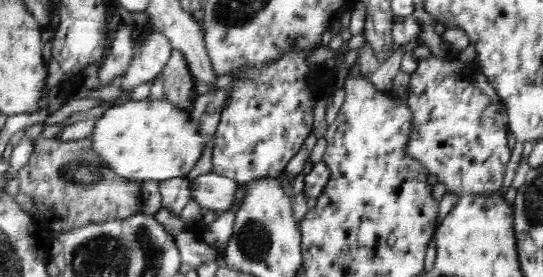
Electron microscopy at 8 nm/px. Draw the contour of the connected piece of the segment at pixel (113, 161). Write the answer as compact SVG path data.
M164 98L151 100L128 101L109 108L95 121L91 142L91 151L99 161L109 168L114 176L132 181L163 181L171 178L186 177L197 160L201 158L208 138L197 133L189 118L181 110L166 102Z

